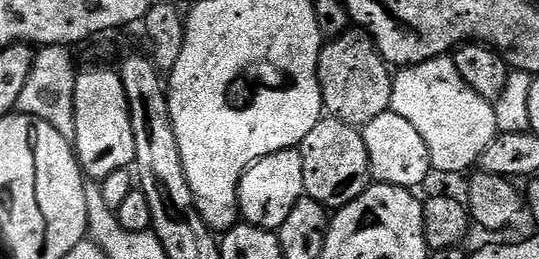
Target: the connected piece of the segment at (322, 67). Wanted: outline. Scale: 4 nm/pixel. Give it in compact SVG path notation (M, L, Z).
M359 27L338 34L321 48L316 74L322 91L324 113L337 121L363 127L370 123L370 119L378 119L378 115L392 108L393 70L380 56L371 37Z

